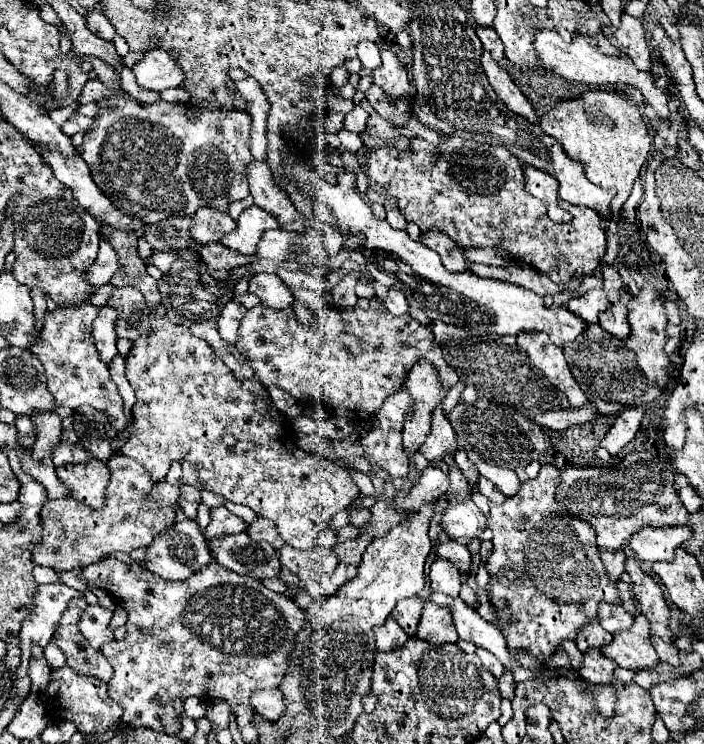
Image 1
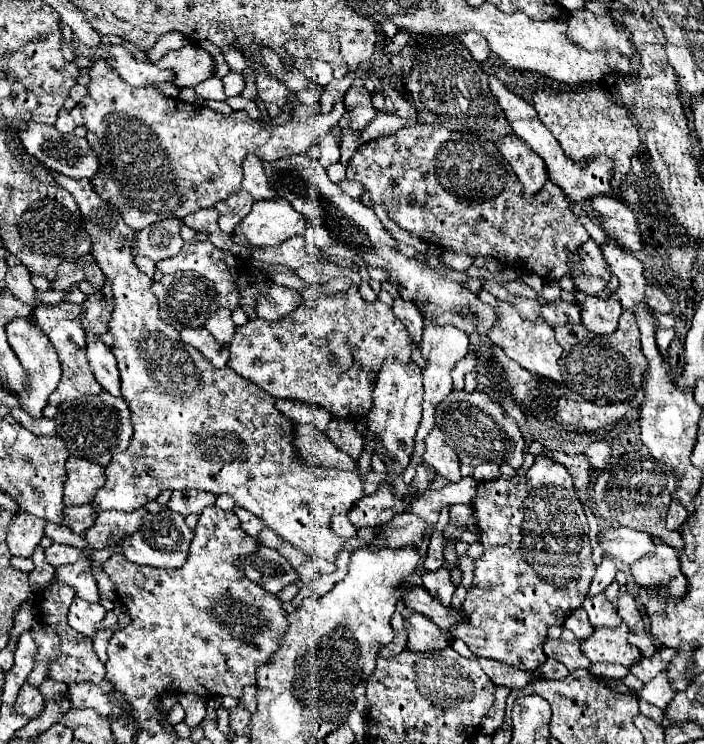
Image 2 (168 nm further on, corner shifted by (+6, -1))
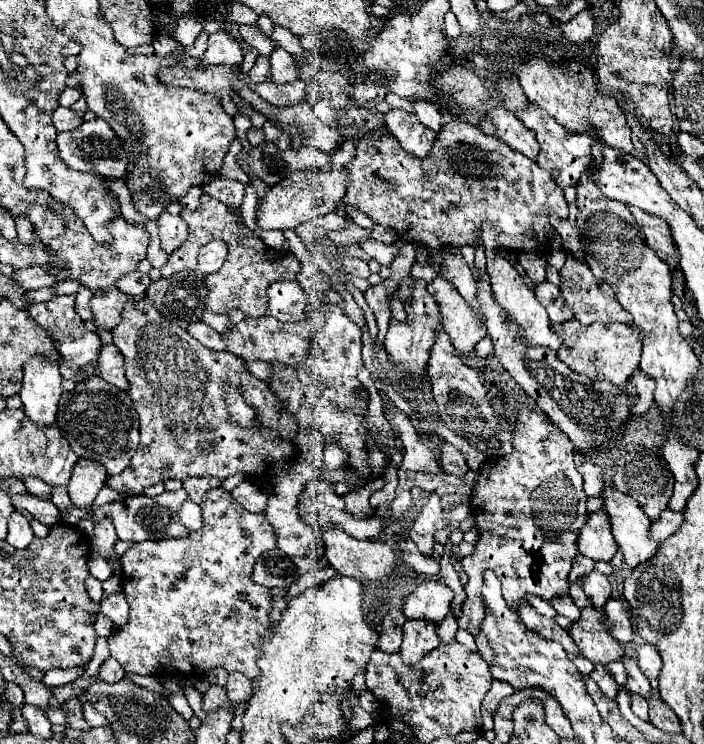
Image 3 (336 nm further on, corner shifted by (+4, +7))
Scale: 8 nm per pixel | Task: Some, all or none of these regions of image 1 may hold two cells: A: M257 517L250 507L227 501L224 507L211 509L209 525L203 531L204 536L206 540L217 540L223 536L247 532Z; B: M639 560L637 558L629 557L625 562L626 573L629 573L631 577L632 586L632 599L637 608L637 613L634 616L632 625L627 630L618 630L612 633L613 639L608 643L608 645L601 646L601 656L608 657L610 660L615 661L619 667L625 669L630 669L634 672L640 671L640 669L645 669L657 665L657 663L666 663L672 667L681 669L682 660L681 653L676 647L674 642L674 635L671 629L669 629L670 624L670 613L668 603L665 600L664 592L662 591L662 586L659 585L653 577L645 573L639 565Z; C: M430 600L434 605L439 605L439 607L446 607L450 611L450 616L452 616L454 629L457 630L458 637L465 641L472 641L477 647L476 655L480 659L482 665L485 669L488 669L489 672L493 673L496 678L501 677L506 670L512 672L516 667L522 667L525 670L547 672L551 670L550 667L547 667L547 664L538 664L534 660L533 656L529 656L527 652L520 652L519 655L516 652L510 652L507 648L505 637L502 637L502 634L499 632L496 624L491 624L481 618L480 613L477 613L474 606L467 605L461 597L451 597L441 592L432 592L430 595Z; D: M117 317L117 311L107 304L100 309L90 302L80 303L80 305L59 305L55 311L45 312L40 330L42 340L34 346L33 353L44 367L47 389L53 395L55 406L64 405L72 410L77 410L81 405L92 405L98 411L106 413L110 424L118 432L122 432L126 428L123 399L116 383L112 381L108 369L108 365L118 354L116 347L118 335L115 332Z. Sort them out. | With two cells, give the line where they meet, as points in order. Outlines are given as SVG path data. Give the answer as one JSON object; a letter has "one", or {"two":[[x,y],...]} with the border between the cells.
{"A":{"two":[[224,507],[226,506],[249,524]]},"B":{"two":[[637,612],[639,611],[648,621],[649,640],[660,661]]},"C":{"two":[[478,648],[481,647],[488,650],[506,669]]},"D":{"two":[[99,309],[92,320],[90,332],[98,356],[107,365]]}}

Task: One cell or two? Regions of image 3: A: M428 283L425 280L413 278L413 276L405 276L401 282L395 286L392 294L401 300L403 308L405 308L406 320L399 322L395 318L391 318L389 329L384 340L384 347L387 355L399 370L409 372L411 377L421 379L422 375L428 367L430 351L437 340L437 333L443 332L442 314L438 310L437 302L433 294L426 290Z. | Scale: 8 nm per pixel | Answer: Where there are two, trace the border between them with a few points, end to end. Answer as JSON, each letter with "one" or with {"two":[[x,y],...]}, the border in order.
{"A":"one"}

